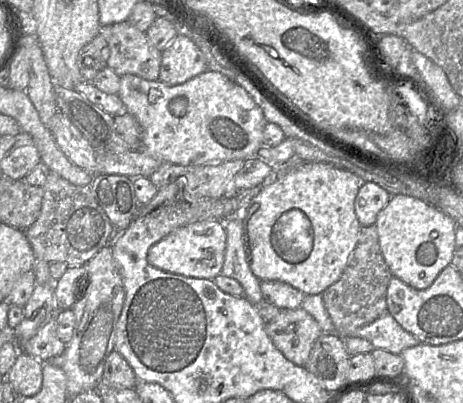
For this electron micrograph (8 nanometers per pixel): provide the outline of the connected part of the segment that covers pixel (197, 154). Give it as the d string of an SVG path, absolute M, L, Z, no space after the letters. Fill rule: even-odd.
M206 70L205 72L195 76L194 78L179 84L179 85L167 85L160 80L150 81L143 79L137 75L125 74L120 76L120 89L118 92L118 97L121 99L126 111L133 115L142 129L142 141L148 147L148 149L160 159L163 163L178 164L185 167L195 167L203 166L206 164L222 163L230 160L236 159L248 159L252 156L256 156L257 151L263 146L263 131L268 123L264 117L262 109L255 103L253 98L238 84L232 82L225 75L211 70ZM175 97L185 97L187 99L187 111L182 117L177 117L169 111L169 102Z

